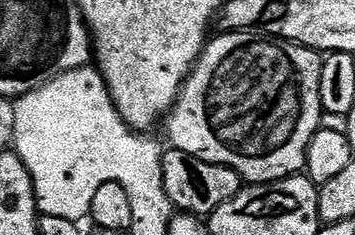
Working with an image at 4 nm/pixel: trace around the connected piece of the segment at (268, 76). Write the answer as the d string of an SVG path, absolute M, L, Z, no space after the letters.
M242 32L240 34L218 33L217 38L210 37L205 43L205 48L197 59L185 85L177 96L177 102L164 119L163 127L169 133L168 145L174 150L182 150L191 156L199 156L199 160L207 160L207 164L223 164L234 170L242 180L249 184L260 184L262 182L274 182L289 178L292 174L302 173L306 169L305 157L312 138L323 126L323 111L321 109L321 97L319 96L319 76L321 75L322 55L315 50L308 50L306 46L299 46L295 42L285 42L282 38L271 38L258 36L253 32Z

